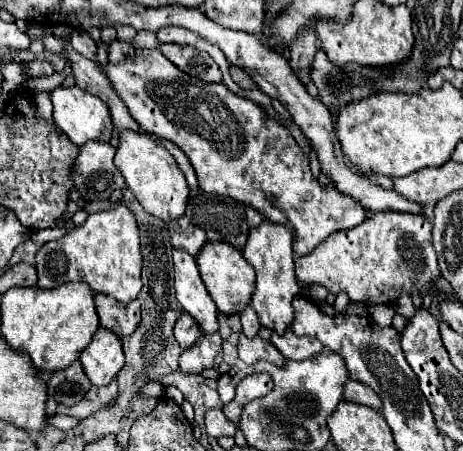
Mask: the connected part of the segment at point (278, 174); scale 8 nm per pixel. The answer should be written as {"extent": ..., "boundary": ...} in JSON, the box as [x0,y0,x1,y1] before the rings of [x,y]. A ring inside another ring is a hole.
{"extent":[104,41,368,257],"boundary":[[[112,41],[108,45],[108,65],[104,73],[112,79],[112,85],[116,85],[116,93],[124,99],[128,111],[146,133],[176,143],[188,155],[202,191],[232,197],[248,207],[254,207],[272,223],[286,225],[294,235],[292,249],[296,255],[302,257],[312,253],[314,247],[320,245],[328,235],[352,229],[364,223],[364,219],[368,217],[368,211],[362,203],[358,203],[350,195],[344,195],[332,183],[320,185],[318,179],[314,179],[308,157],[302,153],[302,149],[282,123],[272,119],[254,101],[234,95],[226,85],[206,83],[190,77],[176,65],[172,65],[172,61],[168,61],[158,49],[134,49],[132,45],[122,41]]]}

